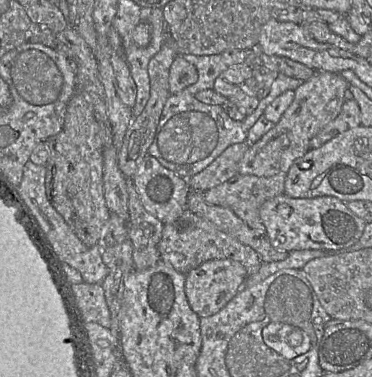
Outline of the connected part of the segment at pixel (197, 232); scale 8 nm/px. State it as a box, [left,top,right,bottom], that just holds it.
[158,209,262,275]

